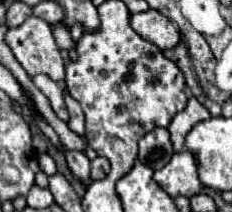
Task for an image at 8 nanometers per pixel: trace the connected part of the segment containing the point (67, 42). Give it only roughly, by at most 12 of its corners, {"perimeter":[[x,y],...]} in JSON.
{"perimeter":[[55,24],[55,36],[59,48],[73,50],[75,40],[63,24]]}

